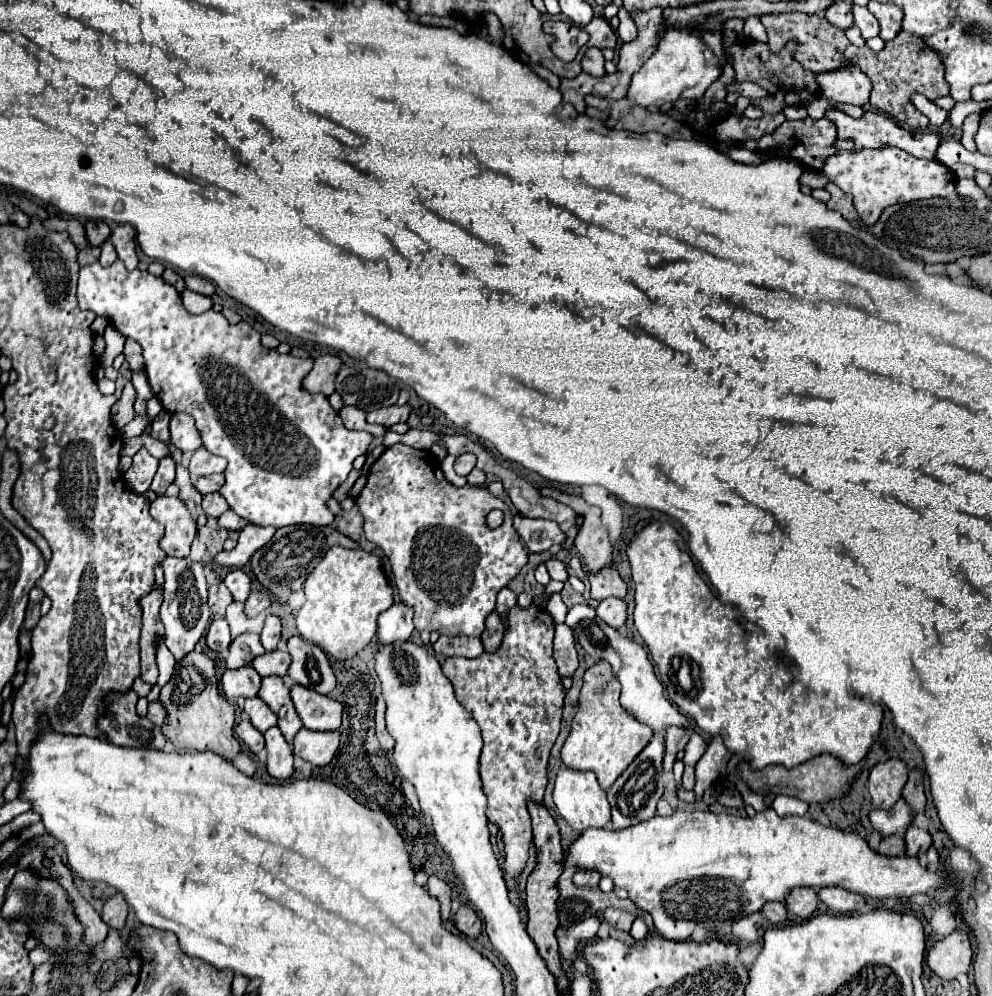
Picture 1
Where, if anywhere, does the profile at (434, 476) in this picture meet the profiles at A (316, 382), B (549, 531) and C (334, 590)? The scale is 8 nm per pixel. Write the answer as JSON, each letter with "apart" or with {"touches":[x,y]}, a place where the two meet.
{"A":"apart","B":{"touches":[519,535]},"C":{"touches":[412,614]}}

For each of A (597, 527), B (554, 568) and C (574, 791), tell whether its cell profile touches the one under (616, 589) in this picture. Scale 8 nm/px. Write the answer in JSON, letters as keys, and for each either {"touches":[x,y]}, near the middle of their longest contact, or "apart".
{"A":{"touches":[600,570]},"B":"apart","C":"apart"}

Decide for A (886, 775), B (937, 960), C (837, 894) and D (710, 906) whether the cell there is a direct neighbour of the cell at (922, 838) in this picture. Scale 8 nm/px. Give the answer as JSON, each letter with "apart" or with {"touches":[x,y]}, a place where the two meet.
{"A":"apart","B":"apart","C":"apart","D":{"touches":[911,856]}}

